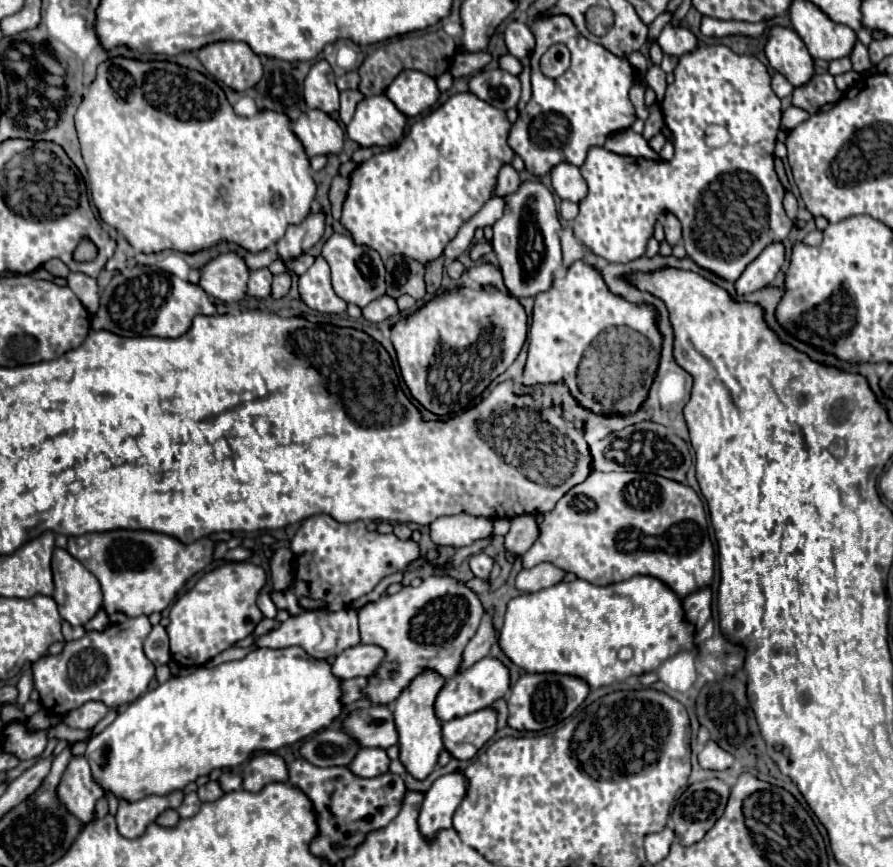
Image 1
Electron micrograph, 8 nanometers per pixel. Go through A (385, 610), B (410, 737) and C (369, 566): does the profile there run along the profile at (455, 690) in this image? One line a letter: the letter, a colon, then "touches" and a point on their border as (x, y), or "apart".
A: touches (453, 675)
B: touches (434, 702)
C: apart

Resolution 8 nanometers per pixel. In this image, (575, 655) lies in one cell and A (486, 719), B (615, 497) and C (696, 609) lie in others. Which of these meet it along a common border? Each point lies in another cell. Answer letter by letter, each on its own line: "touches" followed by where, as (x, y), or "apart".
A: apart
B: touches (632, 577)
C: touches (685, 619)

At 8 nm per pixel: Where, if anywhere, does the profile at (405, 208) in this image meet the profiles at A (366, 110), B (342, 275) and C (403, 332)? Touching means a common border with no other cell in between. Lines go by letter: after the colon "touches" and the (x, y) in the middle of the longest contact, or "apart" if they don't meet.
A: touches (400, 138)
B: touches (367, 247)
C: apart

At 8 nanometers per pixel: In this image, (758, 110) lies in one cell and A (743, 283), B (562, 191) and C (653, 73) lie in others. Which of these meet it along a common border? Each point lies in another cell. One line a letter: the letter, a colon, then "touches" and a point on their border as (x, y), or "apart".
A: touches (756, 257)
B: touches (586, 183)
C: touches (664, 94)

